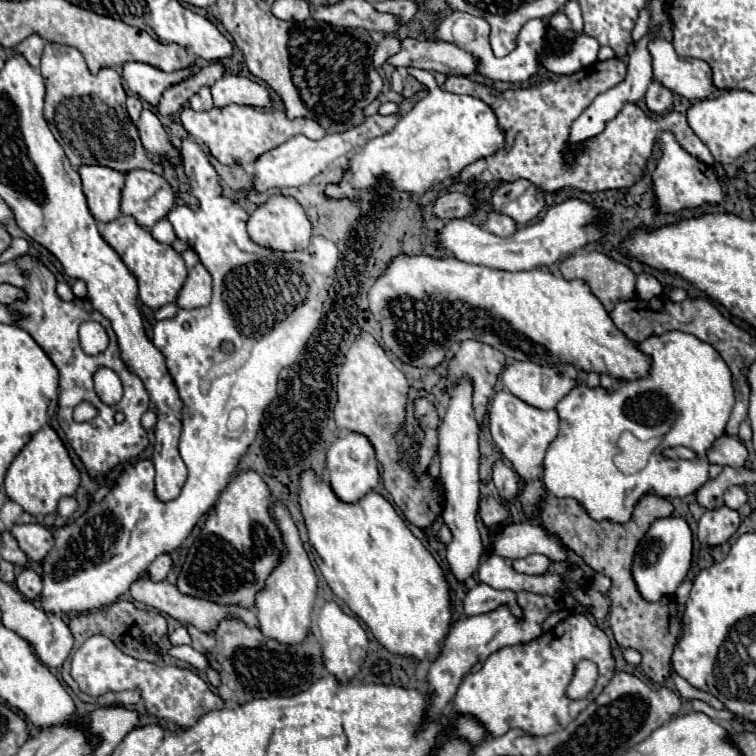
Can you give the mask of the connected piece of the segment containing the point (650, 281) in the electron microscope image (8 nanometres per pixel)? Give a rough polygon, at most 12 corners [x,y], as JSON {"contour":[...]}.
{"contour":[[653,275],[637,277],[637,295],[643,301],[663,295],[661,283]]}

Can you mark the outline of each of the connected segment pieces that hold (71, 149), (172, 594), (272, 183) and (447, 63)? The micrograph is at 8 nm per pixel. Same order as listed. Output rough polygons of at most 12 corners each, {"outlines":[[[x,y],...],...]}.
{"outlines":[[[45,43],[45,119],[75,169],[149,161],[121,75]],[[145,575],[131,585],[131,597],[173,619],[215,633],[231,617],[259,627],[243,607],[223,607],[183,595],[169,581]],[[397,115],[319,141],[305,135],[255,159],[253,191],[299,187],[391,129]],[[405,37],[387,63],[475,75],[477,57],[453,43]]]}

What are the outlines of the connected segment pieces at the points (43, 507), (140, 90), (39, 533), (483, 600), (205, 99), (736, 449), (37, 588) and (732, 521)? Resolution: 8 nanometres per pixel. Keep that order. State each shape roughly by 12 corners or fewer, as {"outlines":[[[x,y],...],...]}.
{"outlines":[[[53,427],[23,447],[7,497],[31,515],[75,495],[79,471]],[[149,63],[123,65],[127,87],[149,105],[193,75],[193,65],[161,71]],[[39,523],[13,525],[9,533],[31,561],[53,547],[53,535]],[[479,583],[463,601],[465,615],[481,615],[511,603],[513,591]],[[203,87],[189,99],[193,111],[209,111],[213,107],[209,87]],[[723,435],[707,449],[709,463],[743,467],[747,449]],[[23,569],[15,585],[23,597],[33,601],[43,589],[33,569]],[[709,509],[699,519],[697,539],[723,545],[739,527],[739,513]]]}

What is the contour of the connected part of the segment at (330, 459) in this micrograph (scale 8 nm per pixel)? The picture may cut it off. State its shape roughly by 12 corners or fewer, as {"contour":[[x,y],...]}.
{"contour":[[347,433],[327,451],[333,493],[357,503],[379,483],[363,435]]}

